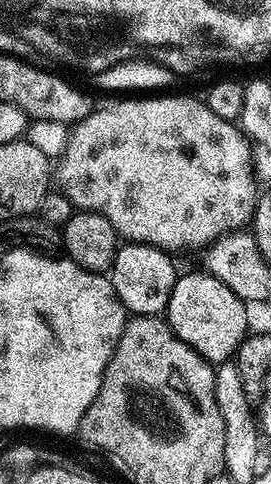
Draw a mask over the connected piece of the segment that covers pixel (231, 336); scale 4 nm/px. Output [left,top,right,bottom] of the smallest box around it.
[166,269,249,365]

